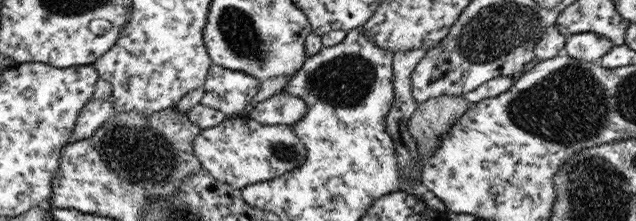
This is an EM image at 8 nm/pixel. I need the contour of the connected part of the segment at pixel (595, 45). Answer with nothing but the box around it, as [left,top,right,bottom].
[563,33,614,62]

